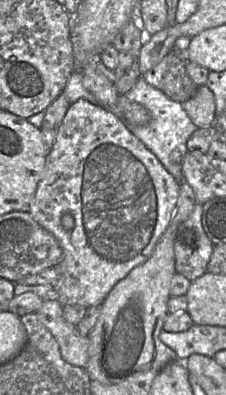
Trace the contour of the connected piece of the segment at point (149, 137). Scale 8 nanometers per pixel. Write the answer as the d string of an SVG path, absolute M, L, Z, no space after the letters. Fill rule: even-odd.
M140 76L134 87L124 95L131 101L144 106L151 116L146 125L128 125L130 131L179 183L182 182L182 160L188 151L187 141L198 127L191 121L182 103L169 99L163 92L146 83L143 76Z

